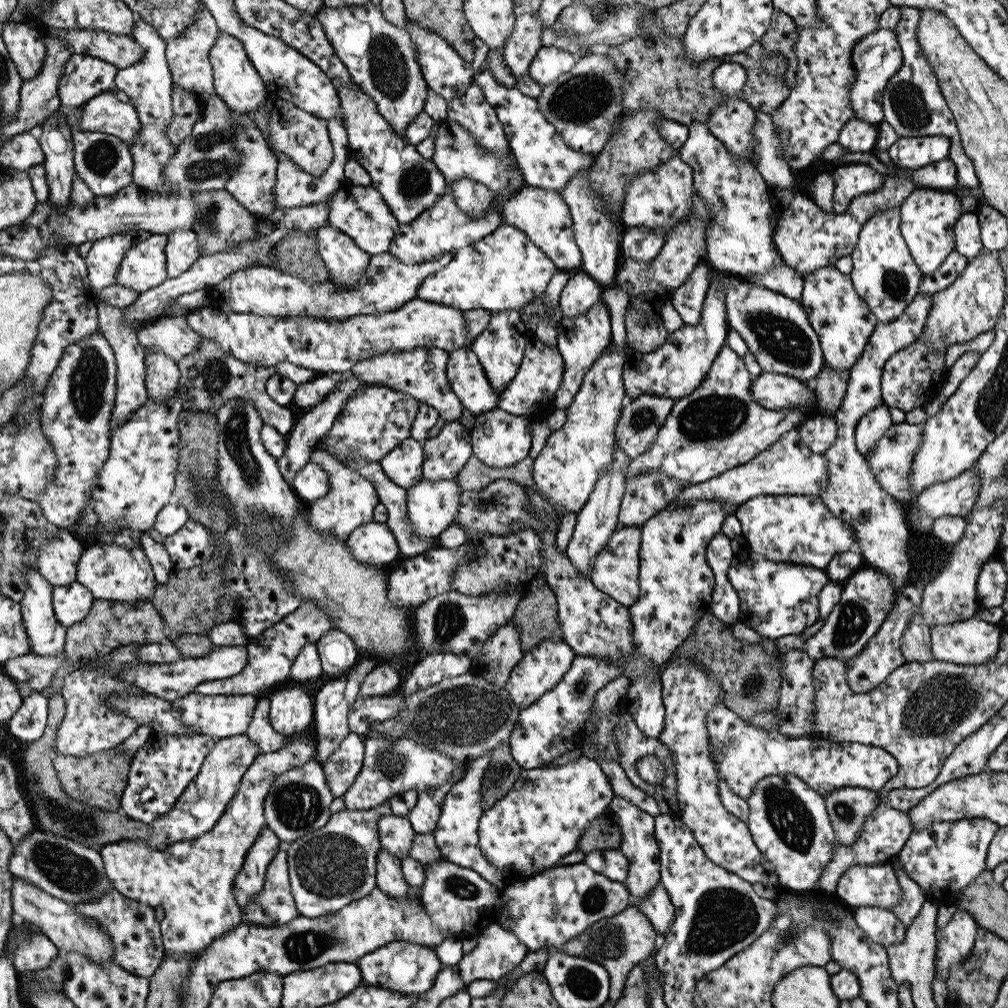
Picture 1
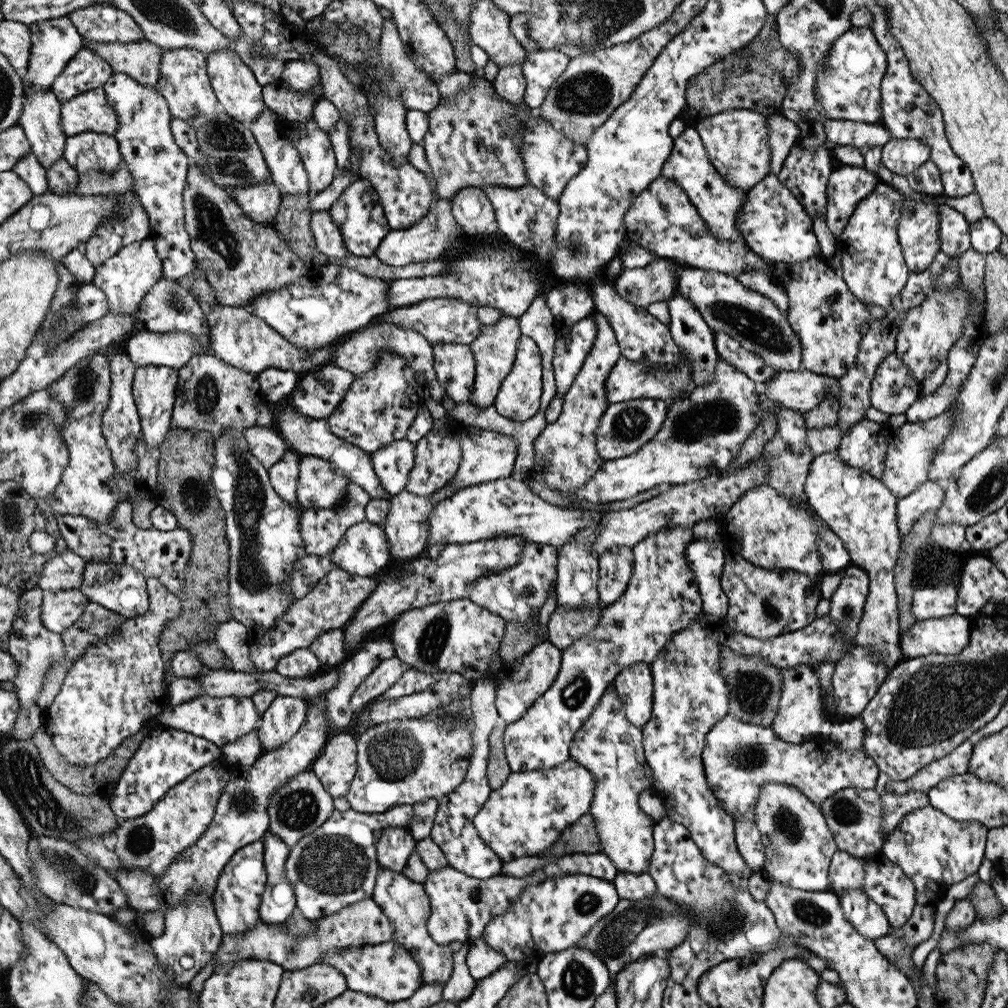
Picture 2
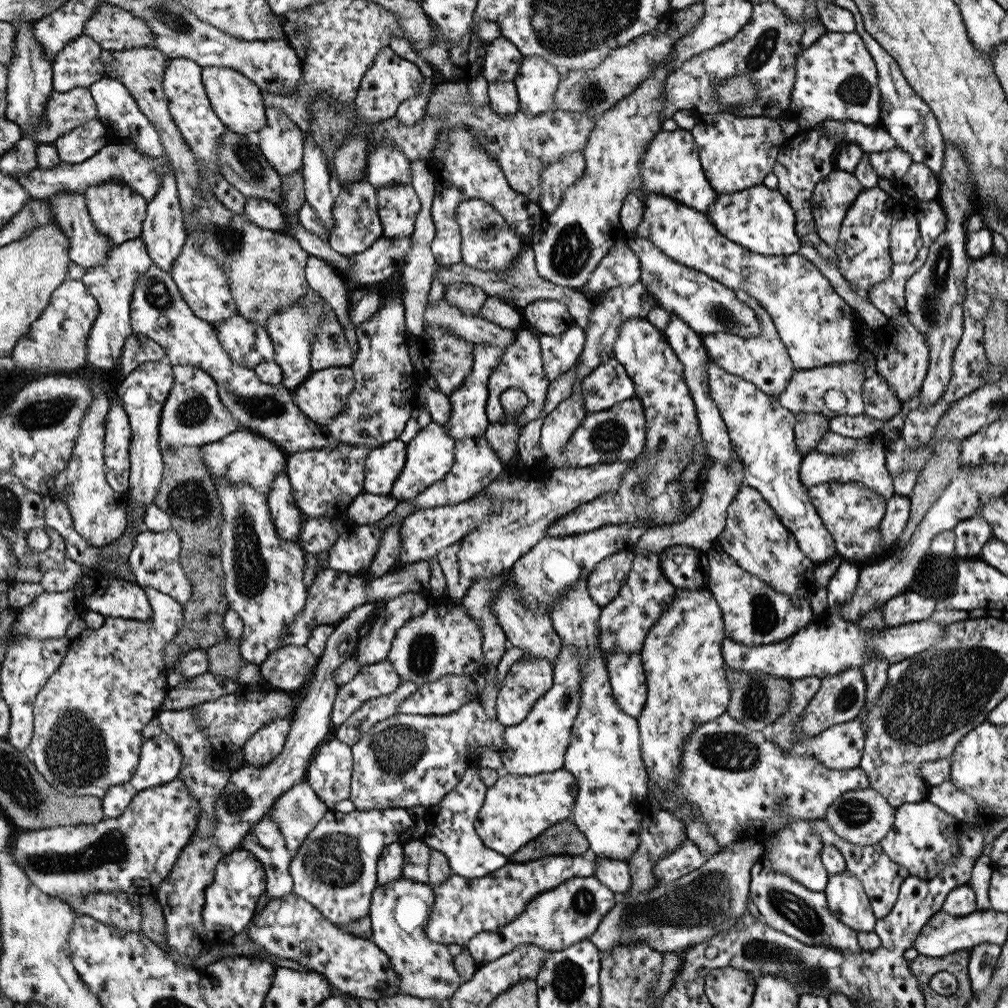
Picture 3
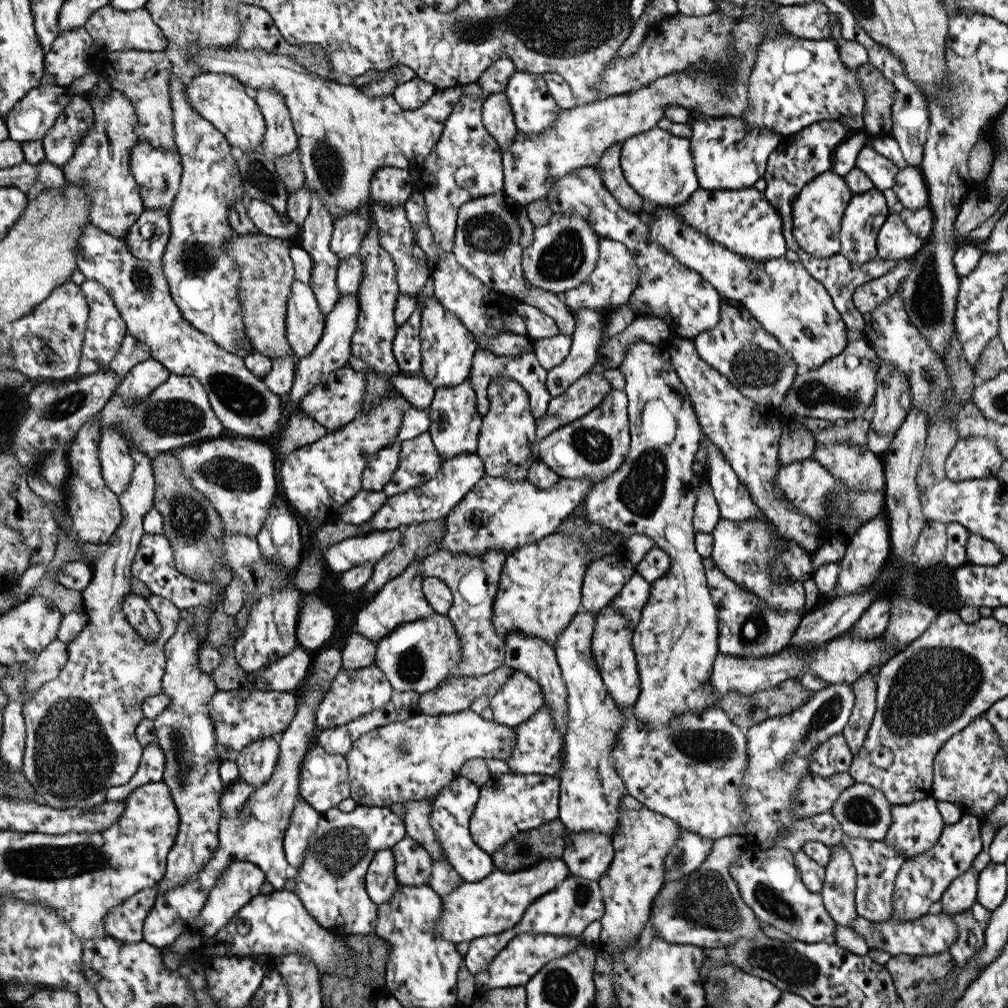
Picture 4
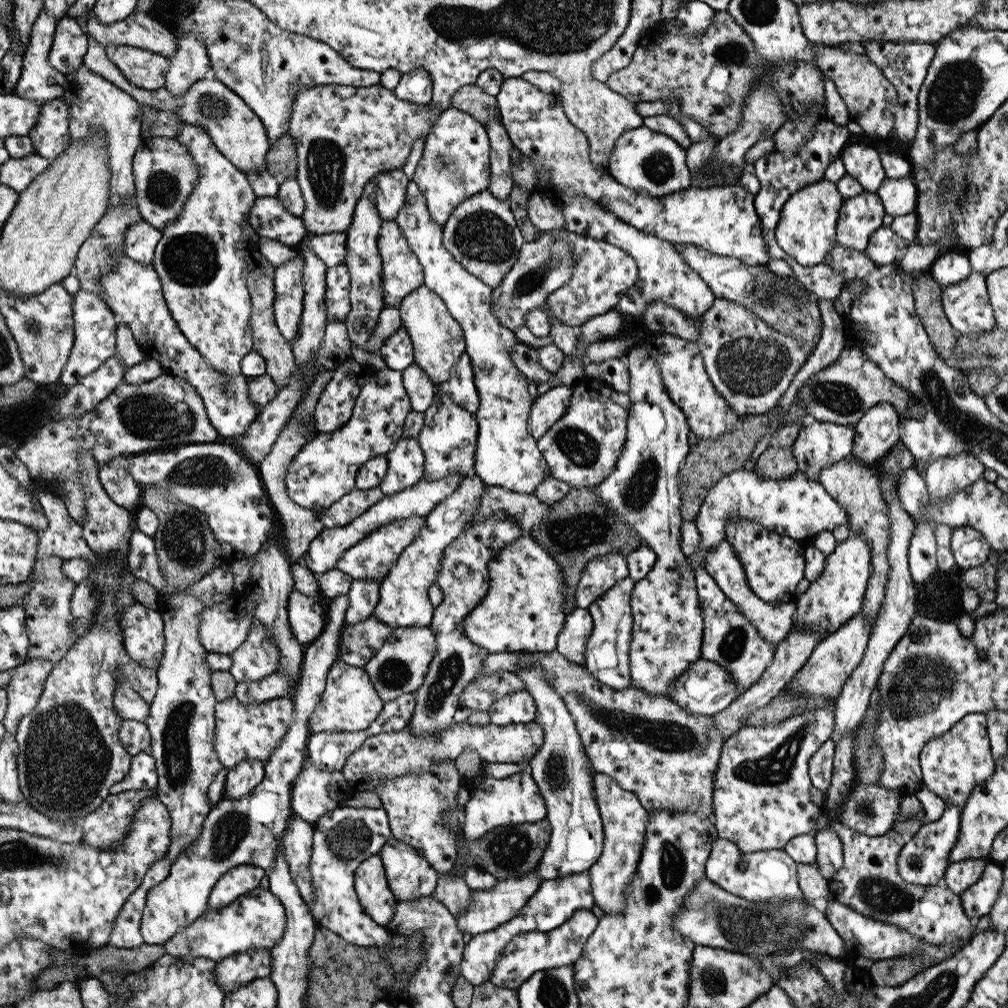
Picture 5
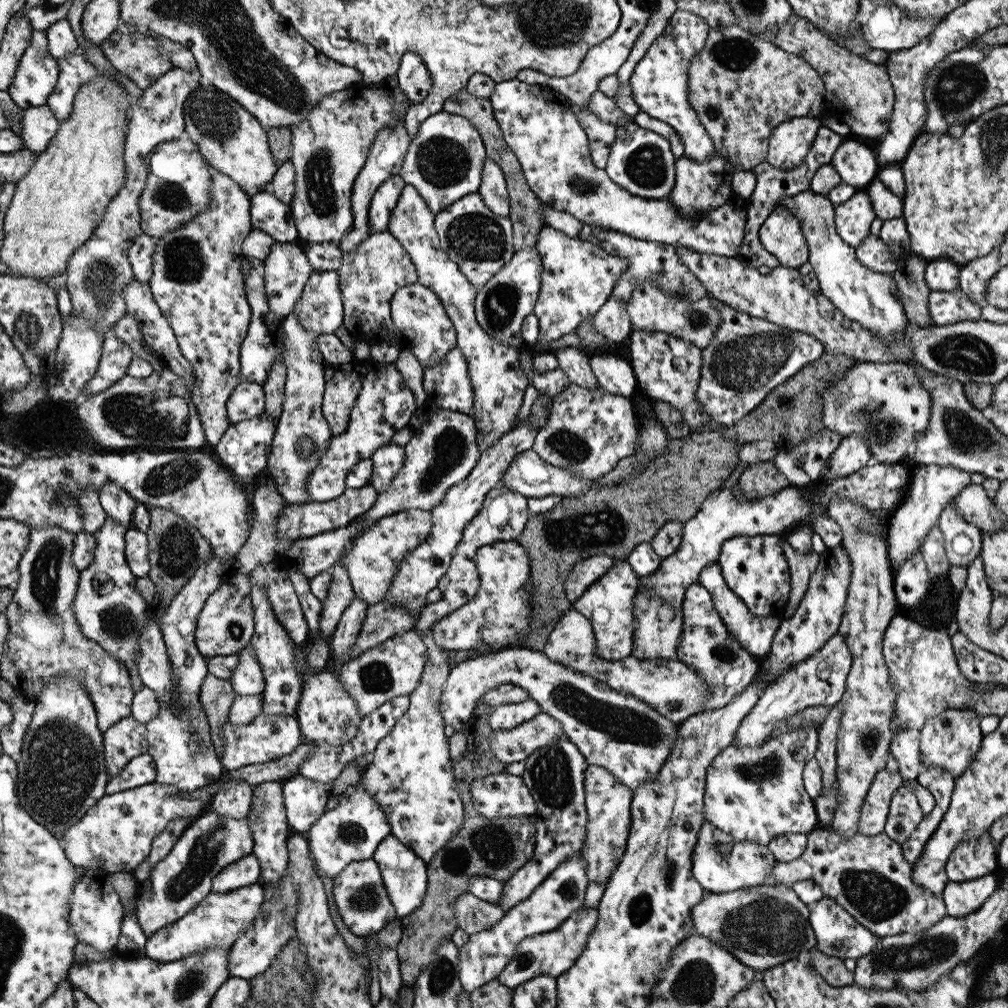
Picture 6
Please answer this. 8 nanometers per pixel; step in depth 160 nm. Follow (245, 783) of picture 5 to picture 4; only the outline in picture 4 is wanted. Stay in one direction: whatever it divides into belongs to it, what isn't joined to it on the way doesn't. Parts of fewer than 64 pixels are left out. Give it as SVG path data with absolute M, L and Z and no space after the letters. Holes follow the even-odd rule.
M276 736L261 738L243 748L234 760L239 770L239 780L256 787L266 784L278 768L279 752Z

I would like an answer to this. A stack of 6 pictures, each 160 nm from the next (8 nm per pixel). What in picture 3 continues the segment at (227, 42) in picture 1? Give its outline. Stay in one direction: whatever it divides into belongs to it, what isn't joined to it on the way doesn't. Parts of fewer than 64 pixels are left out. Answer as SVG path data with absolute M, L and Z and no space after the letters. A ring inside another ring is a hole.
M207 67L203 68L203 82L212 108L229 130L254 138L267 125L263 92L246 75L228 67Z

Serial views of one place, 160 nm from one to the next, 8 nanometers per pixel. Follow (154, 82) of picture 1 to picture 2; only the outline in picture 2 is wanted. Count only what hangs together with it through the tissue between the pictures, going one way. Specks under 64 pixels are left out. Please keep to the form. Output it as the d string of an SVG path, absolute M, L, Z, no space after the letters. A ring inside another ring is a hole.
M115 74L103 89L107 92L108 103L120 116L119 128L114 135L119 141L123 162L136 182L135 193L149 216L149 238L154 241L161 258L163 276L177 281L198 268L190 235L185 229L183 209L183 190L190 159L175 143L170 128L172 115L159 89L140 85L126 74Z

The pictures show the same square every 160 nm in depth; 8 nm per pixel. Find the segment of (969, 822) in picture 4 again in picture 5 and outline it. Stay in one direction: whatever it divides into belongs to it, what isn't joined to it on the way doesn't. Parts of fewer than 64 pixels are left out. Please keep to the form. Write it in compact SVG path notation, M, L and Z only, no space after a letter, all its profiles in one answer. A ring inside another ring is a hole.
M949 799L945 803L941 818L922 825L900 851L897 860L899 875L910 884L927 887L942 884L944 881L947 866L950 864L947 858L958 840L961 819L960 808Z

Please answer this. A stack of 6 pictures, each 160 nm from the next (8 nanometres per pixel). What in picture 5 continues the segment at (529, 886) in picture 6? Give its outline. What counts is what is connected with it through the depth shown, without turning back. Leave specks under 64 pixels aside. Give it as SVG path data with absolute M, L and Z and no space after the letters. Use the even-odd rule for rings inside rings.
M534 661L516 674L524 681L525 689L535 700L535 721L543 728L545 734L542 746L535 752L528 766L540 795L544 798L546 820L551 826L549 842L534 868L535 872L544 881L572 873L587 873L601 855L604 838L602 819L592 790L591 762L585 753L572 715L562 698L549 685L540 664Z

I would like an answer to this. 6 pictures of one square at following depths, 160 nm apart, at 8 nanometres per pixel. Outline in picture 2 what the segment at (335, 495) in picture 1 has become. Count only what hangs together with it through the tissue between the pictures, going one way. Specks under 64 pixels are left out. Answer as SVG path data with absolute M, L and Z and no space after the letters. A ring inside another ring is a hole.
M351 482L346 489L345 498L339 505L324 509L301 509L300 528L302 528L303 542L306 544L307 555L331 554L337 549L346 530L365 521L366 508L371 496L362 487Z

